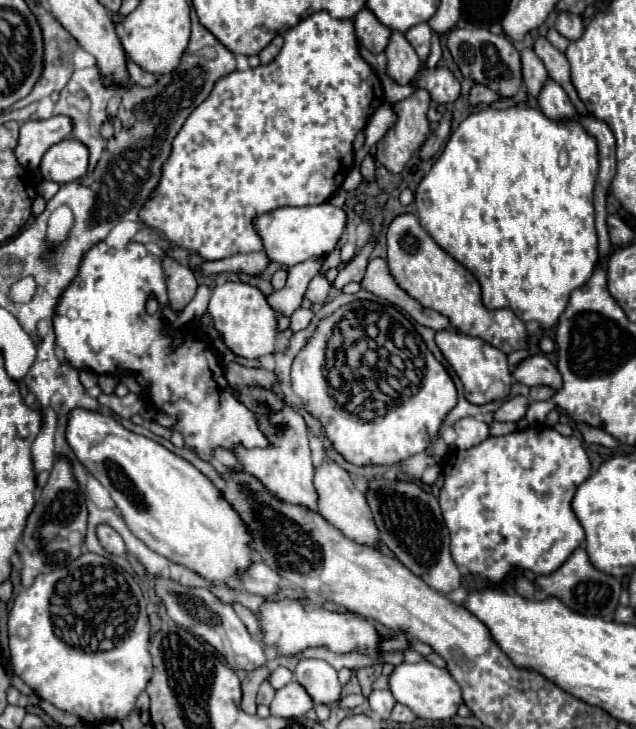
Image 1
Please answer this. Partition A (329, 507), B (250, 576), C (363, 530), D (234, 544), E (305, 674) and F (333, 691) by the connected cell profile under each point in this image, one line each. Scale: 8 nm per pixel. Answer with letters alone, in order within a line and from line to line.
A C
B
D
E F

